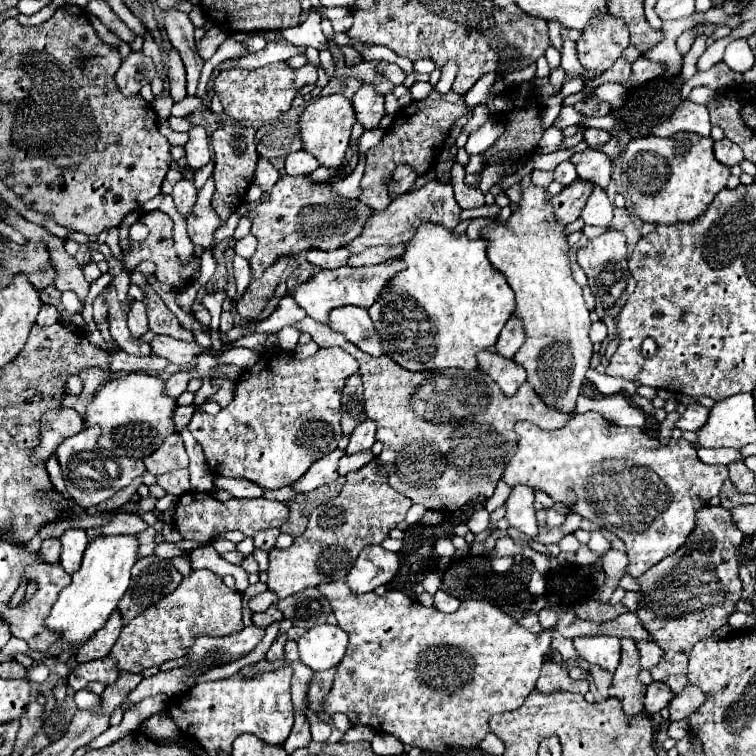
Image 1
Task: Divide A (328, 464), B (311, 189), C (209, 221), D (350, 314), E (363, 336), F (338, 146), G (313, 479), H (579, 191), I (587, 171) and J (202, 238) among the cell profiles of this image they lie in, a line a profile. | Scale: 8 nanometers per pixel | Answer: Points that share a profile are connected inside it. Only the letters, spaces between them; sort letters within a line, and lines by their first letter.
A G
B
C J
D E
F
H
I

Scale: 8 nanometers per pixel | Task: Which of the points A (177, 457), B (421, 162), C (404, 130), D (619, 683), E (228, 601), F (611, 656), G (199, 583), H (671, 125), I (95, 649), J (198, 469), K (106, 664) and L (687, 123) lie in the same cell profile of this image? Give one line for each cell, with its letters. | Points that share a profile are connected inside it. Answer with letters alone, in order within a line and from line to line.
A
B C
D
E G
F
H L
I
J
K

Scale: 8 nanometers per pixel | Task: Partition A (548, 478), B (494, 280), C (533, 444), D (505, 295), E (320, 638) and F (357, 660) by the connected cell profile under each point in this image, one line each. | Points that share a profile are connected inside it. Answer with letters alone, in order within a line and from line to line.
A C
B D
E
F

